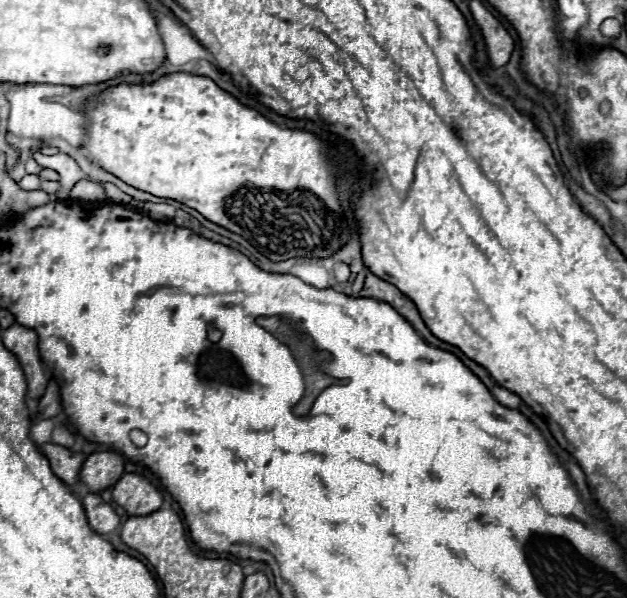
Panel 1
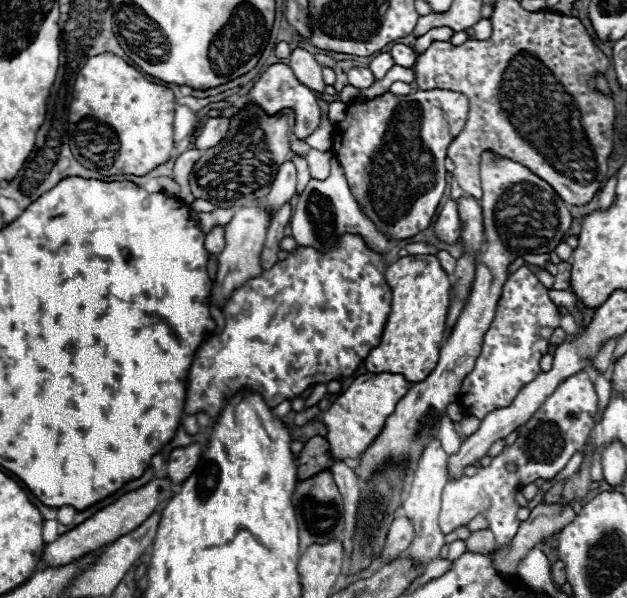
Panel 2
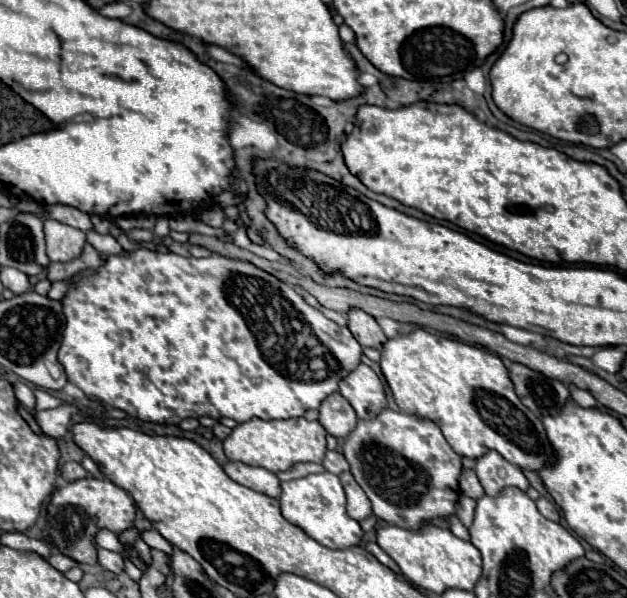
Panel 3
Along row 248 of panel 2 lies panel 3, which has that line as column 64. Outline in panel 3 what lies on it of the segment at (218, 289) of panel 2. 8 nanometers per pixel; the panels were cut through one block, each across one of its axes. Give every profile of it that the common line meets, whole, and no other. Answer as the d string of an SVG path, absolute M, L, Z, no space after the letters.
M44 220L44 234L46 234L46 254L50 262L68 262L80 256L82 246L86 242L86 234L74 226L62 224L58 220Z

